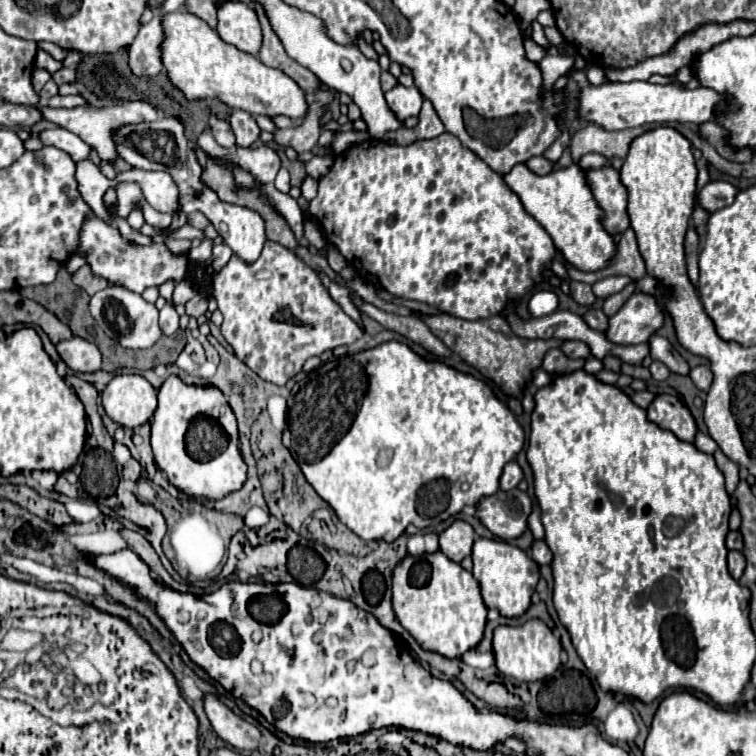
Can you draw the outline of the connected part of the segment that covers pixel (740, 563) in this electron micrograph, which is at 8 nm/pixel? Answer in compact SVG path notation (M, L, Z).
M735 550L729 552L727 554L727 566L729 566L729 574L735 580L739 580L741 574L743 574L743 570L745 570L745 556L741 552L735 552Z

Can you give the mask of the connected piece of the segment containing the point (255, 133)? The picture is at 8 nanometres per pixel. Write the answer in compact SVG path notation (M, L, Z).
M233 110L229 122L231 122L231 130L233 130L233 134L235 134L237 146L247 148L247 146L251 146L253 142L259 140L259 132L261 132L261 130L259 130L255 118L253 118L249 112Z

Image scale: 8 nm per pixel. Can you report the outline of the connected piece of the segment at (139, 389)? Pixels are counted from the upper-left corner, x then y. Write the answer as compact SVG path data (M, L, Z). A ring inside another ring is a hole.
M139 374L115 376L101 398L107 416L119 426L129 428L145 424L157 408L157 390Z

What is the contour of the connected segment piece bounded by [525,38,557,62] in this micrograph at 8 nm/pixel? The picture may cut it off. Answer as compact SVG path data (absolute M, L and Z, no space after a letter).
M531 38L525 40L525 56L529 58L529 62L539 62L547 52L549 52L549 54L557 54L557 48L553 46L551 50L543 50L543 48L537 46Z

